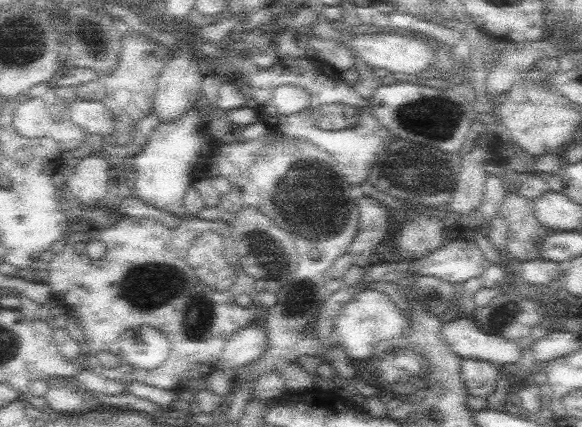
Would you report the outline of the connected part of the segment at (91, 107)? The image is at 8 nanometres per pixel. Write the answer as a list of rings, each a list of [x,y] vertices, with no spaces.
[[[75,100],[69,104],[69,120],[87,134],[111,134],[115,130],[115,114],[99,100]]]

